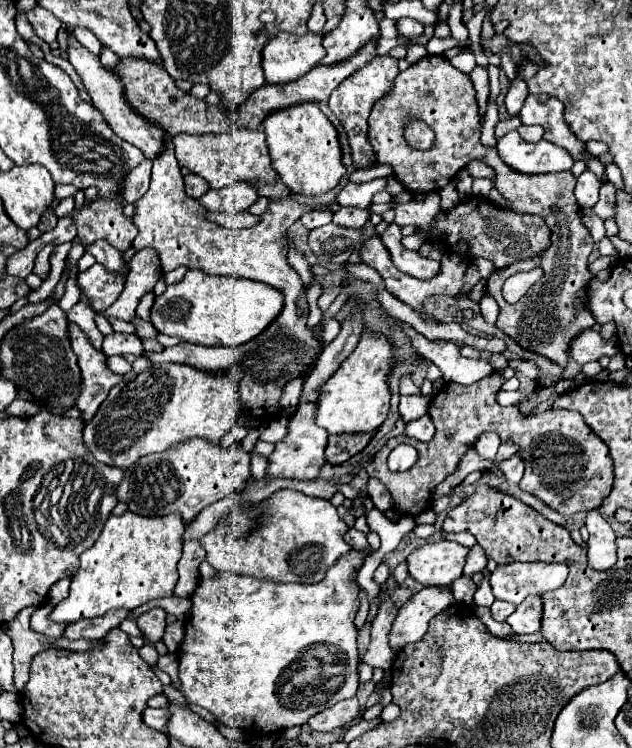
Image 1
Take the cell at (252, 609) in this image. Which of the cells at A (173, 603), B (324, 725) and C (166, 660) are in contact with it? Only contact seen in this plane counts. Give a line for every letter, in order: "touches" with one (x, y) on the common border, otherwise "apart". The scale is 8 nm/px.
A: touches (190, 609)
B: touches (330, 707)
C: touches (178, 671)

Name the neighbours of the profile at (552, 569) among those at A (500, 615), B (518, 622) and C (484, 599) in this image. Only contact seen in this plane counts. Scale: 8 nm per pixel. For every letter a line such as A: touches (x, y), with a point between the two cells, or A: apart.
A: touches (506, 601)
B: touches (527, 597)
C: touches (492, 589)

